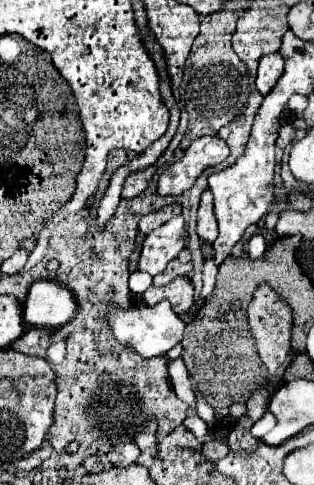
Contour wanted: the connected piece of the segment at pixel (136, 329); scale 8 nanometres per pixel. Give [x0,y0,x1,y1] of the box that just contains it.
[107,300,185,358]

